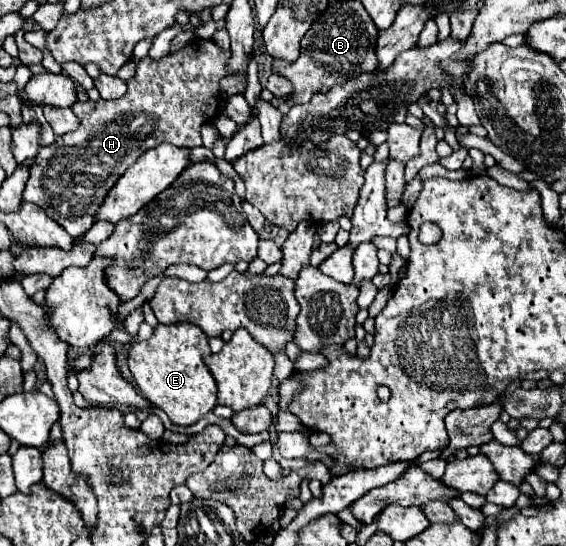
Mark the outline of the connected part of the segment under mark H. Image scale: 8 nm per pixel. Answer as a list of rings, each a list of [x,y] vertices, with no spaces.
[[[192,40],[182,50],[172,52],[160,60],[152,60],[150,56],[138,62],[136,76],[128,82],[128,92],[118,100],[86,100],[70,106],[74,114],[80,118],[78,130],[58,136],[50,146],[42,146],[38,156],[30,166],[30,178],[24,188],[24,202],[38,204],[46,210],[50,218],[54,218],[66,232],[80,238],[92,224],[92,216],[102,204],[108,190],[116,184],[116,180],[124,174],[128,166],[132,166],[144,150],[150,150],[162,142],[170,142],[180,148],[202,146],[200,128],[208,120],[212,120],[220,110],[220,78],[226,76],[226,60],[228,52],[222,52],[212,40]]]

